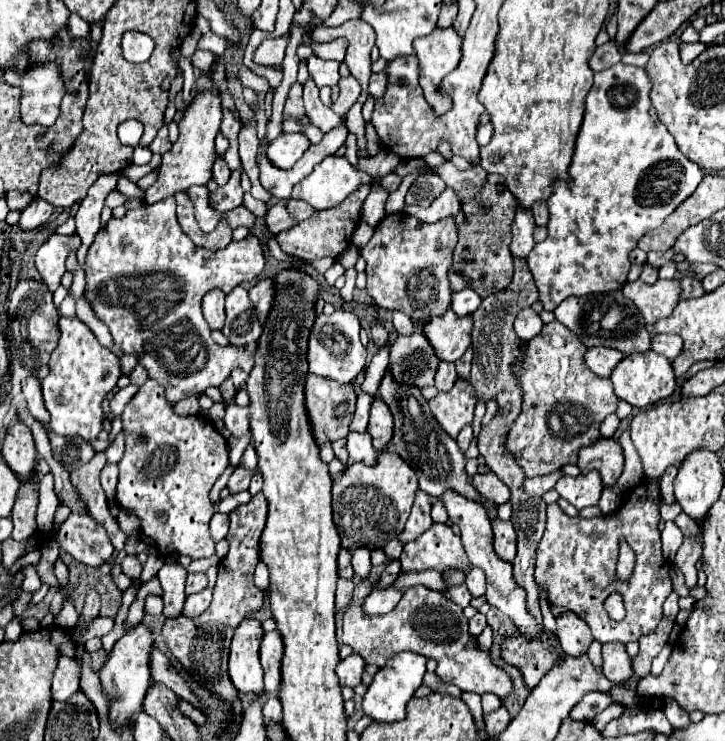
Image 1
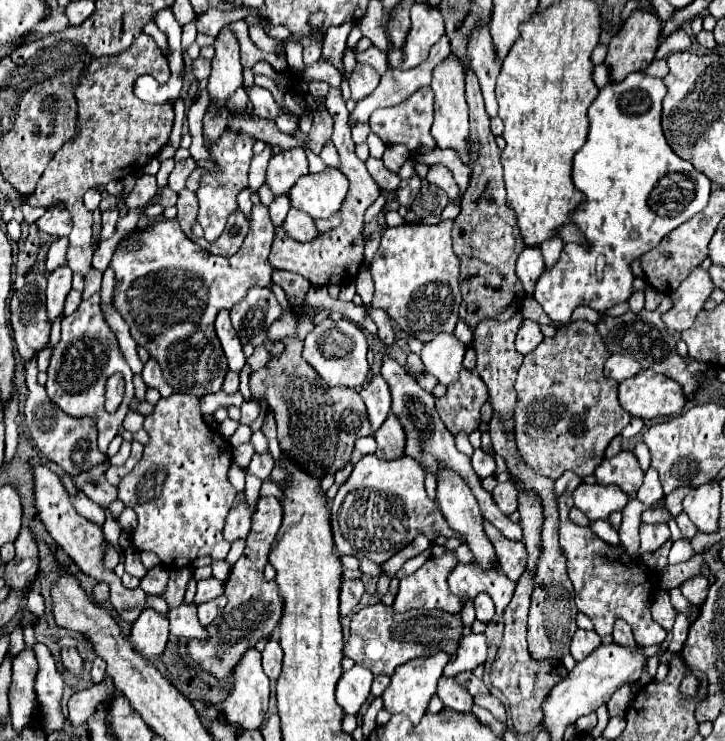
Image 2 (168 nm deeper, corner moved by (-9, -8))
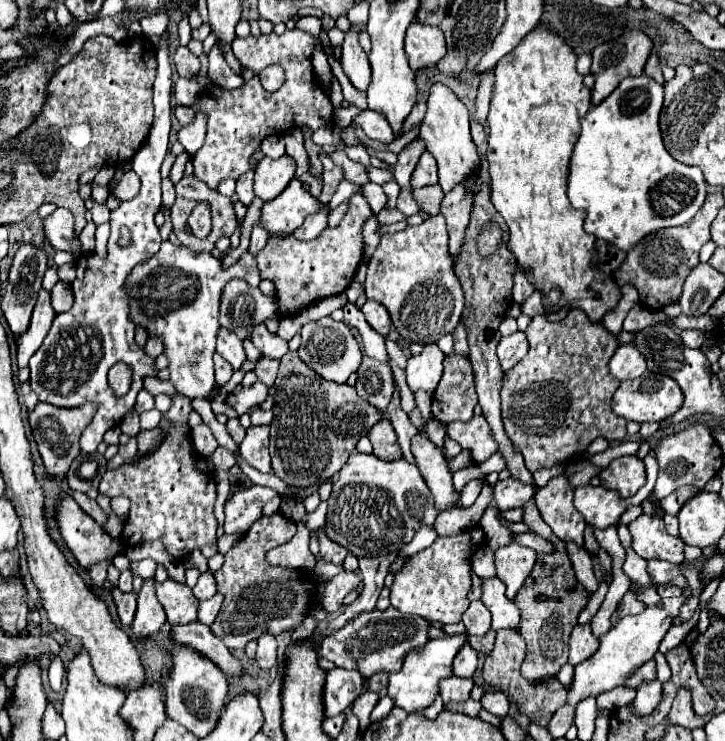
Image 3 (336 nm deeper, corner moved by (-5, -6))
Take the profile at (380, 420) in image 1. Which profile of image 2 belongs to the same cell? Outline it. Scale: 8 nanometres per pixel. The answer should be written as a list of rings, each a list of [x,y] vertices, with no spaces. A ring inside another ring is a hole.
[[[389,414],[387,422],[383,422],[383,426],[375,432],[375,440],[377,440],[377,458],[379,460],[397,460],[403,456],[405,450],[405,434],[403,428],[399,426],[399,420]]]

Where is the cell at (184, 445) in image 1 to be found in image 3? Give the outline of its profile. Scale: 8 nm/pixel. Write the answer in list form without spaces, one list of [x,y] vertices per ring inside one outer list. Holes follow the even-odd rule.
[[[175,396],[171,410],[163,414],[159,424],[165,432],[161,446],[143,456],[137,464],[123,464],[115,470],[107,470],[99,484],[99,492],[107,496],[127,496],[131,500],[131,510],[121,534],[121,540],[127,546],[135,546],[145,540],[159,540],[177,560],[183,560],[193,548],[215,542],[217,532],[217,520],[213,516],[217,484],[213,474],[195,470],[197,458],[191,454],[191,436],[187,426],[189,412],[191,400]]]

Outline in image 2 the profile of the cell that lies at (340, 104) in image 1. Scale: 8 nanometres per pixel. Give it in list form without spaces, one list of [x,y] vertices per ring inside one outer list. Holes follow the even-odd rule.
[[[357,64],[353,76],[349,78],[349,86],[351,86],[351,98],[355,102],[359,102],[361,98],[367,98],[379,84],[379,74],[365,64]]]

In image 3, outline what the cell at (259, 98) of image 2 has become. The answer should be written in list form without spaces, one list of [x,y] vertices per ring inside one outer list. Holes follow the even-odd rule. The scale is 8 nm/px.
[[[213,46],[211,52],[207,54],[209,58],[209,78],[213,80],[213,84],[217,84],[219,88],[227,88],[227,90],[233,90],[233,88],[239,88],[243,84],[241,76],[235,74],[229,64],[225,62],[219,46]]]

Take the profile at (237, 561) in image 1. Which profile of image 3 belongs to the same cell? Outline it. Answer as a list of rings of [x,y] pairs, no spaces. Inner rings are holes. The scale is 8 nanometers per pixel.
[[[275,512],[271,516],[261,516],[249,532],[225,554],[223,566],[213,572],[217,590],[225,596],[223,608],[213,624],[213,634],[227,642],[229,648],[245,648],[249,640],[261,634],[281,634],[283,630],[295,630],[307,616],[311,602],[315,600],[313,578],[305,570],[269,566],[265,554],[289,542],[295,536],[295,522]]]

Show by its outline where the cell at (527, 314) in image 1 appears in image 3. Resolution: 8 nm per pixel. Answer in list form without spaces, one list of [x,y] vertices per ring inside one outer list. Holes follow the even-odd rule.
[[[515,332],[511,336],[501,338],[499,346],[497,346],[497,358],[499,358],[503,372],[513,368],[527,354],[527,350],[529,350],[529,344],[527,344],[527,336],[523,332]]]

